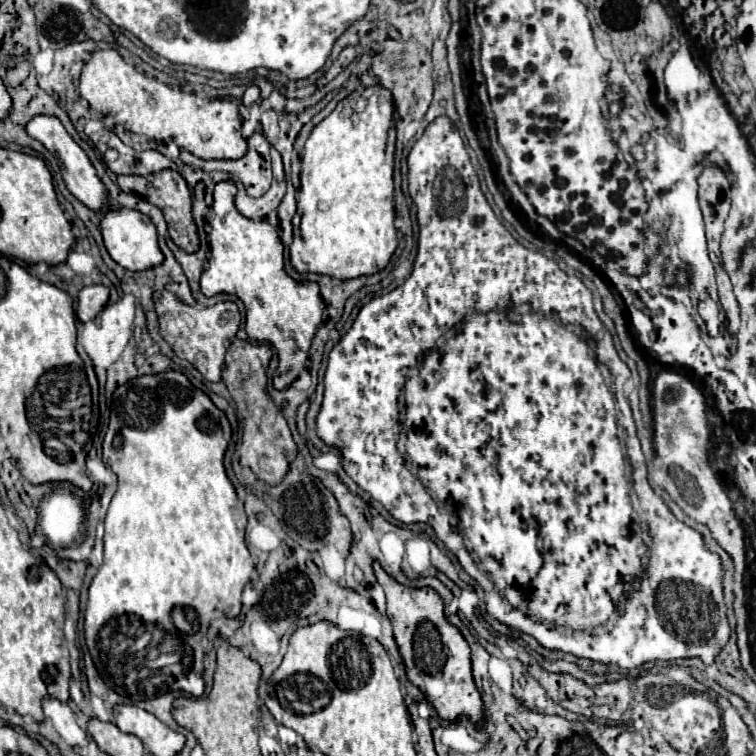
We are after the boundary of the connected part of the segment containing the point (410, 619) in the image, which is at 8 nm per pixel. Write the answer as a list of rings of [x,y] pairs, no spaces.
[[[374,562],[372,568],[374,568],[378,584],[384,588],[384,594],[386,594],[386,616],[392,622],[394,638],[396,638],[408,680],[424,692],[426,700],[436,708],[436,712],[442,720],[452,722],[460,714],[466,714],[476,724],[482,718],[482,698],[480,698],[480,692],[476,690],[476,684],[472,680],[470,648],[468,648],[464,636],[460,634],[460,630],[456,626],[452,626],[448,622],[448,618],[444,616],[444,600],[440,598],[440,594],[434,588],[408,588],[408,586],[396,582],[392,576],[388,576],[384,572],[380,562]]]

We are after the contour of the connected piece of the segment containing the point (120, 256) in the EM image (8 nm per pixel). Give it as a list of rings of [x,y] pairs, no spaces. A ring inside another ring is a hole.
[[[112,208],[104,212],[102,222],[100,222],[104,246],[108,254],[112,256],[114,262],[124,266],[126,270],[146,270],[150,266],[156,266],[162,262],[162,252],[158,248],[158,236],[156,236],[156,226],[152,220],[138,212],[138,210],[128,210],[128,208]]]

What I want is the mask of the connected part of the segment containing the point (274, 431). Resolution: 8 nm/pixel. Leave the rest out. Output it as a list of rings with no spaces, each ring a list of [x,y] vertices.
[[[234,338],[226,350],[222,366],[222,382],[226,384],[230,396],[234,398],[240,416],[244,418],[242,446],[240,446],[240,464],[248,466],[258,478],[268,484],[278,484],[290,466],[290,460],[296,456],[296,444],[292,440],[286,418],[280,414],[278,406],[266,392],[266,368],[270,364],[272,350],[268,344],[256,344],[248,340]]]

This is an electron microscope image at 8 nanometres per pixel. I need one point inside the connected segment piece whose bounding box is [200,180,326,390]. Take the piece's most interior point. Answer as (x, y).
(245, 259)

